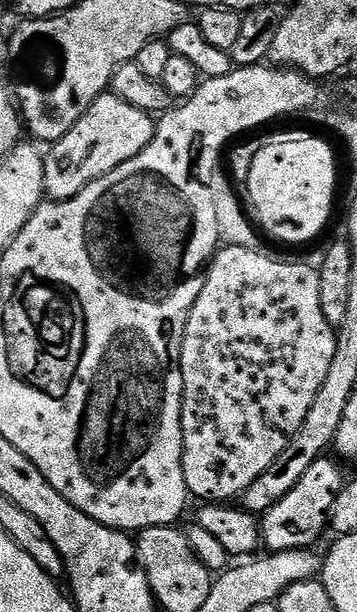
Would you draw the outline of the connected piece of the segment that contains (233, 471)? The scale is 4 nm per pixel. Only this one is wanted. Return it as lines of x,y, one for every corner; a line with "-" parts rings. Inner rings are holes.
227,245
215,253
210,268
206,271
206,282
200,291
200,299
192,307
188,315
188,323
182,340
182,466
184,467
184,483
186,492
191,498
199,497
202,503
230,503
241,498
243,493
276,463
280,451
288,447
288,443
304,427
304,419
316,400
316,391
328,376
328,366
332,363
335,330
326,324
320,299
318,298
318,279
316,269
310,265
301,265
298,261
277,261
274,257
266,257
265,252
248,251
244,247

